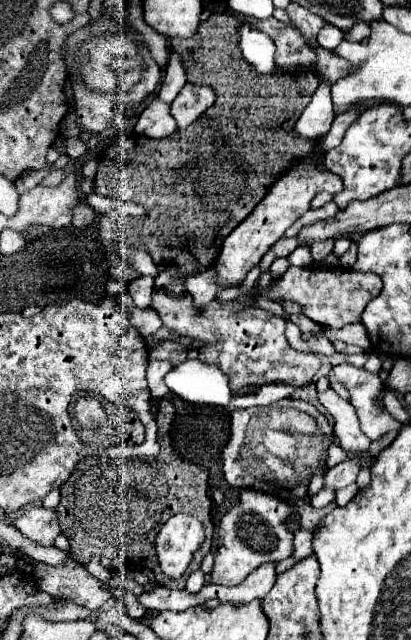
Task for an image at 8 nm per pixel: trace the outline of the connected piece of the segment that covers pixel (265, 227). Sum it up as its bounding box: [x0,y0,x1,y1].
[215,158,343,288]

